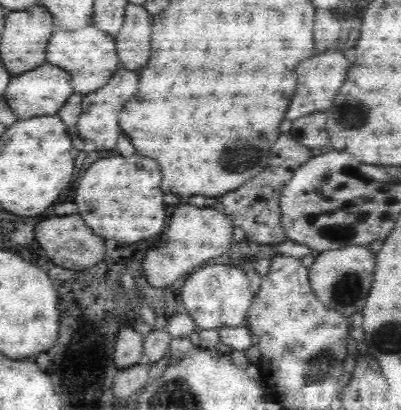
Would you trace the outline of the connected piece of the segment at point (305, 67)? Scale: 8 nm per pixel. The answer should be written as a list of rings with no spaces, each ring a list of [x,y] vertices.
[[[329,49],[329,52],[307,58],[295,70],[299,74],[299,84],[297,84],[297,92],[291,100],[291,106],[287,110],[287,116],[285,116],[290,121],[321,111],[328,113],[331,110],[336,94],[346,79],[349,60],[345,57],[345,53],[337,52],[336,49]]]

